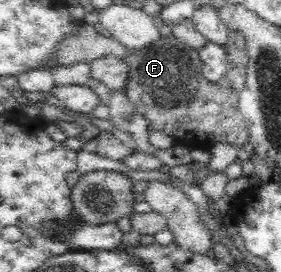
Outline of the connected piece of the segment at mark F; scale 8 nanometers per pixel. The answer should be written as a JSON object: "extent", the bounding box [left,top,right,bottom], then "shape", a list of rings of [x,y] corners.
{"extent":[42,22,249,151],"shape":[[[82,22],[75,33],[67,35],[67,39],[59,41],[55,51],[43,61],[42,68],[52,70],[57,67],[67,67],[77,63],[91,64],[95,59],[113,55],[121,59],[128,67],[127,79],[124,85],[129,104],[135,108],[137,115],[142,115],[149,124],[149,131],[161,131],[175,140],[175,144],[186,145],[187,149],[204,149],[210,151],[215,143],[227,143],[241,146],[247,139],[247,129],[244,126],[244,116],[240,114],[239,93],[246,83],[247,63],[249,55],[247,39],[241,31],[230,31],[227,43],[224,45],[228,61],[227,71],[219,82],[211,82],[205,78],[200,69],[200,56],[197,50],[193,50],[181,39],[174,37],[159,37],[155,43],[147,45],[143,49],[127,49],[117,39],[110,38],[100,28],[89,23]]]}

